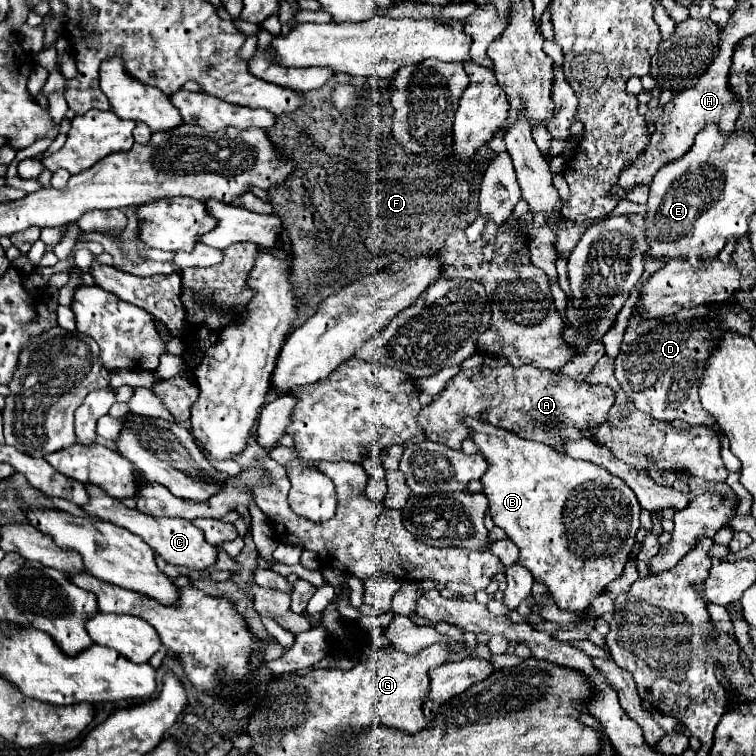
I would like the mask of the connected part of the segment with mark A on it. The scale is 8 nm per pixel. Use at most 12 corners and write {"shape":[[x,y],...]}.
{"shape":[[533,366],[455,374],[421,410],[453,450],[467,418],[555,448],[607,422],[611,388]]}

